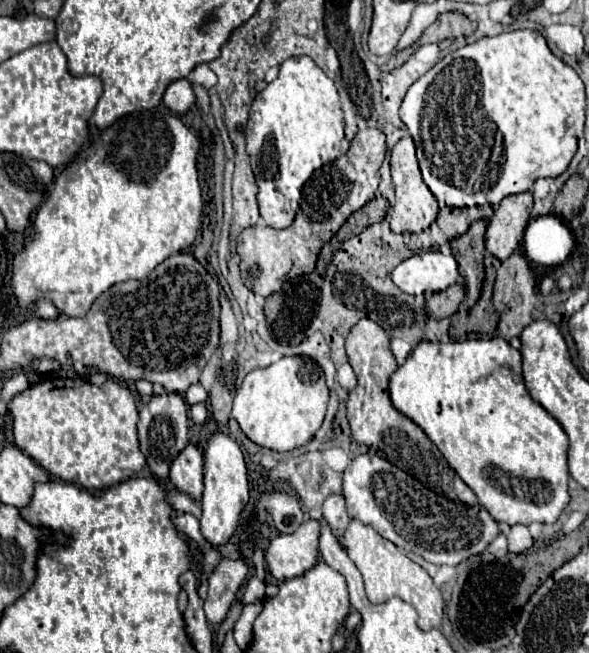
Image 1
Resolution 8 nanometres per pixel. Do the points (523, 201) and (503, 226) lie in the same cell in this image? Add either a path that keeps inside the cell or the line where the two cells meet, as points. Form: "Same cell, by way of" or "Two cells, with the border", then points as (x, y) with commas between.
Same cell, by way of (507, 208)

